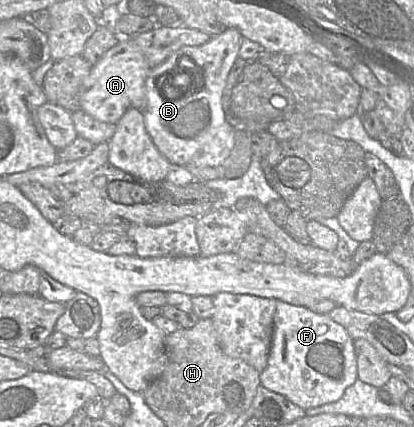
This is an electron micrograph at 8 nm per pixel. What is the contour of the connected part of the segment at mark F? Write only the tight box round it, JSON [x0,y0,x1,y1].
[259,300,357,410]

